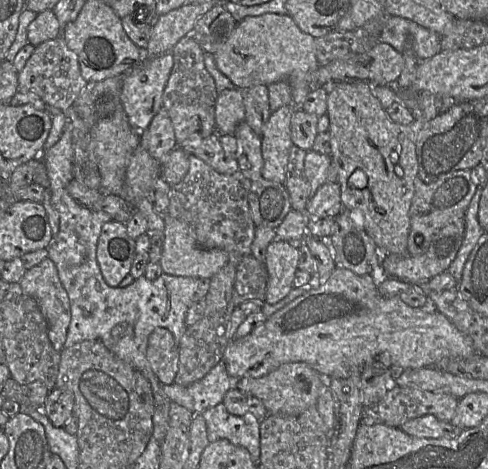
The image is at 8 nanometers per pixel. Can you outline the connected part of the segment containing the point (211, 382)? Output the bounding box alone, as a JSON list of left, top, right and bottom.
[162,359,238,414]

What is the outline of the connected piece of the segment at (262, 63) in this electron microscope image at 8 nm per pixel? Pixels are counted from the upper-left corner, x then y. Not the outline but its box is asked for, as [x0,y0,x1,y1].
[214,13,320,107]

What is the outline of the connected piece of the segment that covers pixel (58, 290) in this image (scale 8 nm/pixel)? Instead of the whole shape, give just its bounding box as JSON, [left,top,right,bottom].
[19,258,71,351]

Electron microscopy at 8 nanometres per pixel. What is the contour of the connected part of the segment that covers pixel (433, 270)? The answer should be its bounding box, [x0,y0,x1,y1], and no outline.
[381,218,465,286]

